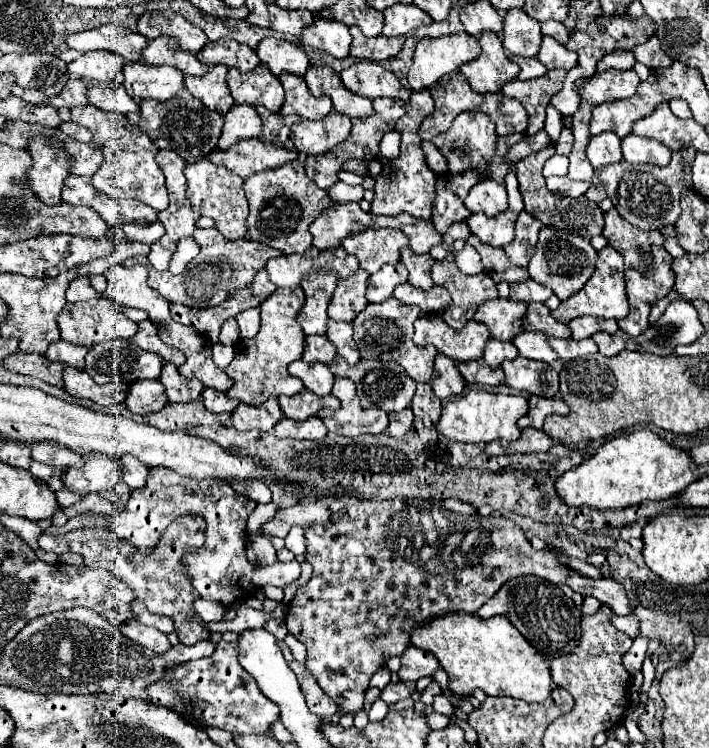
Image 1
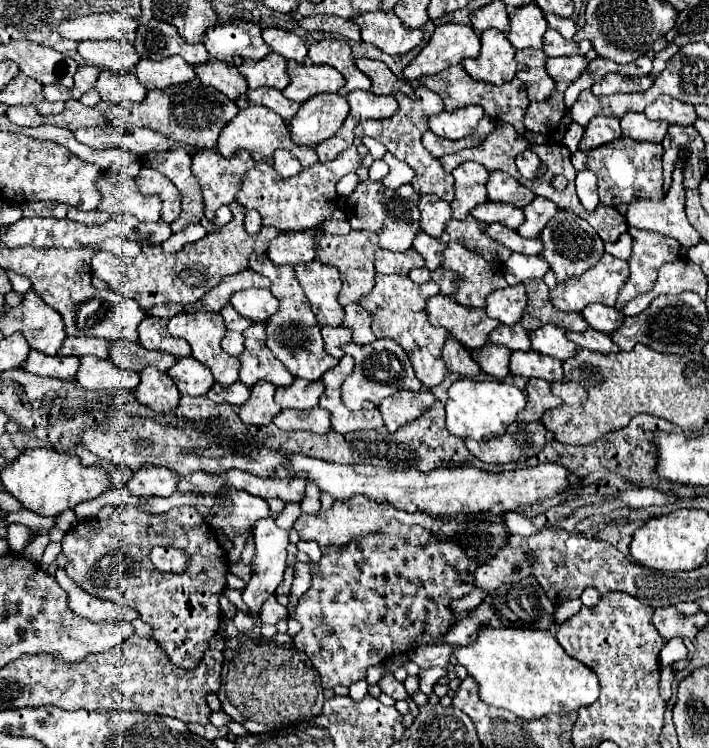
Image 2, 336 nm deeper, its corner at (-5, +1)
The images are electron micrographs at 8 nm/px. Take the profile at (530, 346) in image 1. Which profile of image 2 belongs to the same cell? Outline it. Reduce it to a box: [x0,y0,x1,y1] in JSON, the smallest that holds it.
[530,324,578,362]

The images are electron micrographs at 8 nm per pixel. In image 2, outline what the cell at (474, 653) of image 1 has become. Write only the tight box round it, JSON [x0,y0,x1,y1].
[454,628,600,720]

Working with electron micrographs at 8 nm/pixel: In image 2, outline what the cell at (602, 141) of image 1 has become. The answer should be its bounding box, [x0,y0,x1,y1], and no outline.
[580,116,622,152]

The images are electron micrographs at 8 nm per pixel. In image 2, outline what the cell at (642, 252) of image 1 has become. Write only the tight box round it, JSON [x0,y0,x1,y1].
[616,228,680,310]

